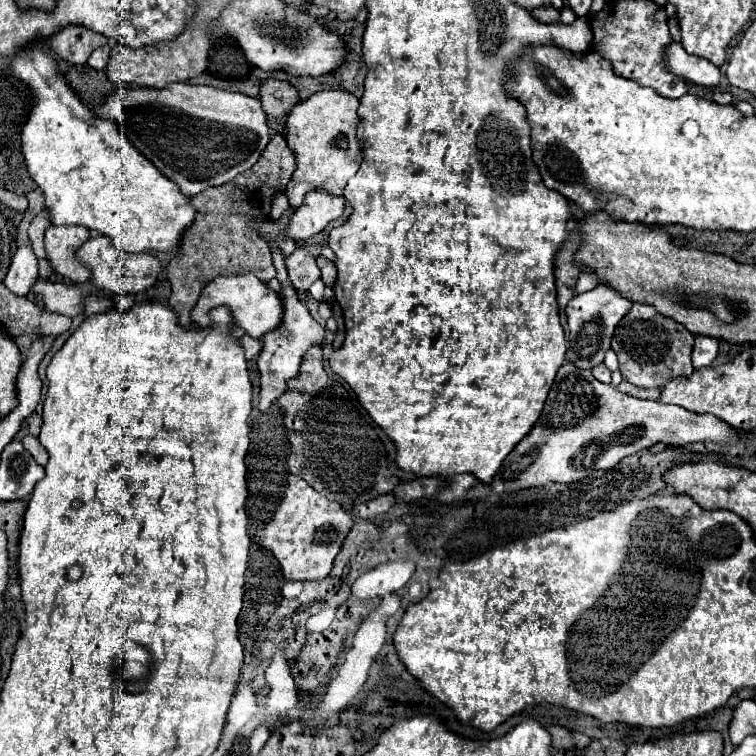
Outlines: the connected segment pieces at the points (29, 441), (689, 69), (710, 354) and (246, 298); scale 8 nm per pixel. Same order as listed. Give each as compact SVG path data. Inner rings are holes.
M27 434L21 442L23 442L25 450L29 450L29 454L31 454L31 456L41 464L41 466L45 466L45 464L47 464L47 450L41 446L41 442L39 442L35 436Z
M671 42L669 46L665 46L663 62L667 70L671 70L673 74L681 76L687 82L693 82L697 86L707 86L707 88L719 86L719 68L705 58L687 54L681 42Z
M695 336L695 346L693 346L693 366L695 368L705 368L711 366L719 350L719 340L713 336Z
M245 274L245 276L221 276L215 278L209 286L205 286L205 290L201 292L193 312L191 312L191 320L197 326L207 326L209 324L209 316L207 312L215 306L229 306L231 314L235 318L235 324L241 326L249 336L253 338L261 338L267 332L273 332L281 326L283 320L283 298L279 292L271 290L265 282L257 280L253 274Z

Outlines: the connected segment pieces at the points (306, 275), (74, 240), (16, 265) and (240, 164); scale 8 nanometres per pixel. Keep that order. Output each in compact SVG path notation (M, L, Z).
M297 248L287 260L289 280L293 282L295 290L309 290L309 286L319 280L319 268L315 256L309 254L305 248Z
M49 226L45 230L45 252L47 252L47 260L53 268L53 272L61 274L63 278L69 278L71 282L87 282L89 274L83 274L79 270L85 270L77 260L75 260L75 250L89 238L89 230L85 230L83 226Z
M23 244L15 250L13 260L11 260L11 268L7 272L5 278L5 286L13 292L13 294L21 294L27 296L29 294L29 286L35 282L37 278L37 256L33 254L31 244Z
M171 84L163 90L155 88L135 88L113 94L105 100L103 108L97 110L97 116L111 118L117 122L121 134L133 142L133 146L155 164L155 168L173 180L181 194L193 198L203 192L207 186L221 186L233 180L237 174L249 170L267 148L271 136L265 124L265 112L259 98L251 98L237 92L219 90L213 86L193 86L193 84Z

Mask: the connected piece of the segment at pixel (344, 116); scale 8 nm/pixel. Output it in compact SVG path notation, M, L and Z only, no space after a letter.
M323 90L323 92L311 94L307 100L297 102L293 106L293 110L289 112L287 144L295 152L295 160L297 160L297 168L295 168L295 172L287 184L287 198L289 198L293 208L301 206L305 194L311 190L323 190L323 192L329 192L331 196L343 194L349 178L357 174L357 170L359 170L359 166L357 166L359 142L357 142L357 134L355 134L357 132L357 106L359 106L359 100L349 92Z

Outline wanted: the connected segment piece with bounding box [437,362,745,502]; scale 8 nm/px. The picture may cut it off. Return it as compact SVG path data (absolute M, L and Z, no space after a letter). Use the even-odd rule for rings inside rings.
M565 362L557 372L539 420L495 474L495 486L493 482L481 482L473 474L457 474L451 478L451 486L441 490L437 500L453 502L465 498L485 498L493 490L501 494L545 486L549 482L569 484L585 478L587 470L609 470L625 456L641 452L657 442L667 446L689 446L705 440L721 446L733 446L745 440L745 432L729 426L713 414L695 414L675 404L627 396L611 384L597 382L591 370L581 370L573 362Z

